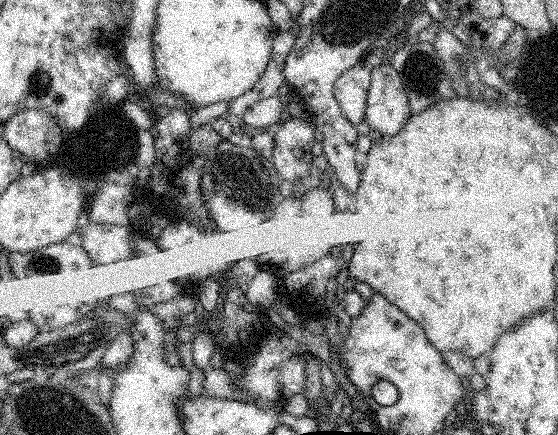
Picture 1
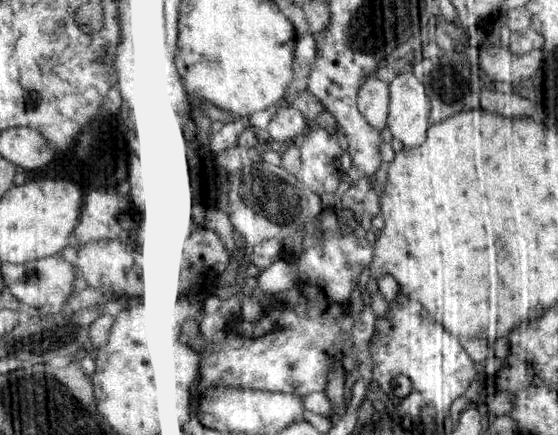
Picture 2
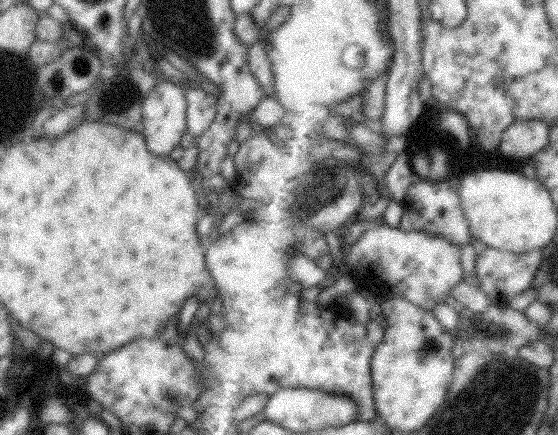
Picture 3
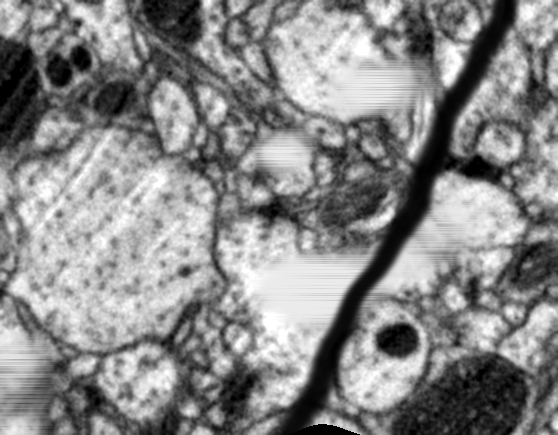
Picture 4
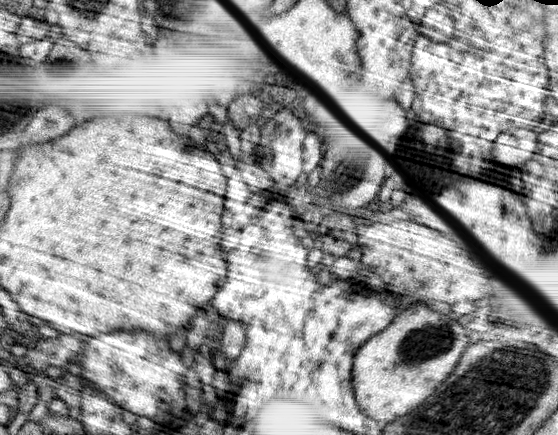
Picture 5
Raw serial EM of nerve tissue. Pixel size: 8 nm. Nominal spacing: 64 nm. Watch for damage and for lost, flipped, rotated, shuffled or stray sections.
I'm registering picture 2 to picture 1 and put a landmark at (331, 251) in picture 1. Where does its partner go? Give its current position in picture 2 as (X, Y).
(353, 239)

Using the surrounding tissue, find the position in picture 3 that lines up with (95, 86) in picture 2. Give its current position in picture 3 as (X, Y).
(446, 77)

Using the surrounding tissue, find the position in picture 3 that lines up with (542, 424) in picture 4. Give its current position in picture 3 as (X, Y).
(551, 419)

